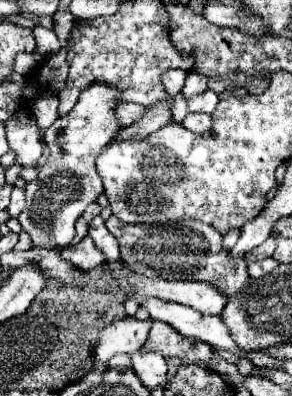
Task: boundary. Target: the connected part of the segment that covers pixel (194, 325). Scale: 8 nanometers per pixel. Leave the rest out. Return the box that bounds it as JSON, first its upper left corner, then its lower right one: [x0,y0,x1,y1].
[140,298,242,356]

